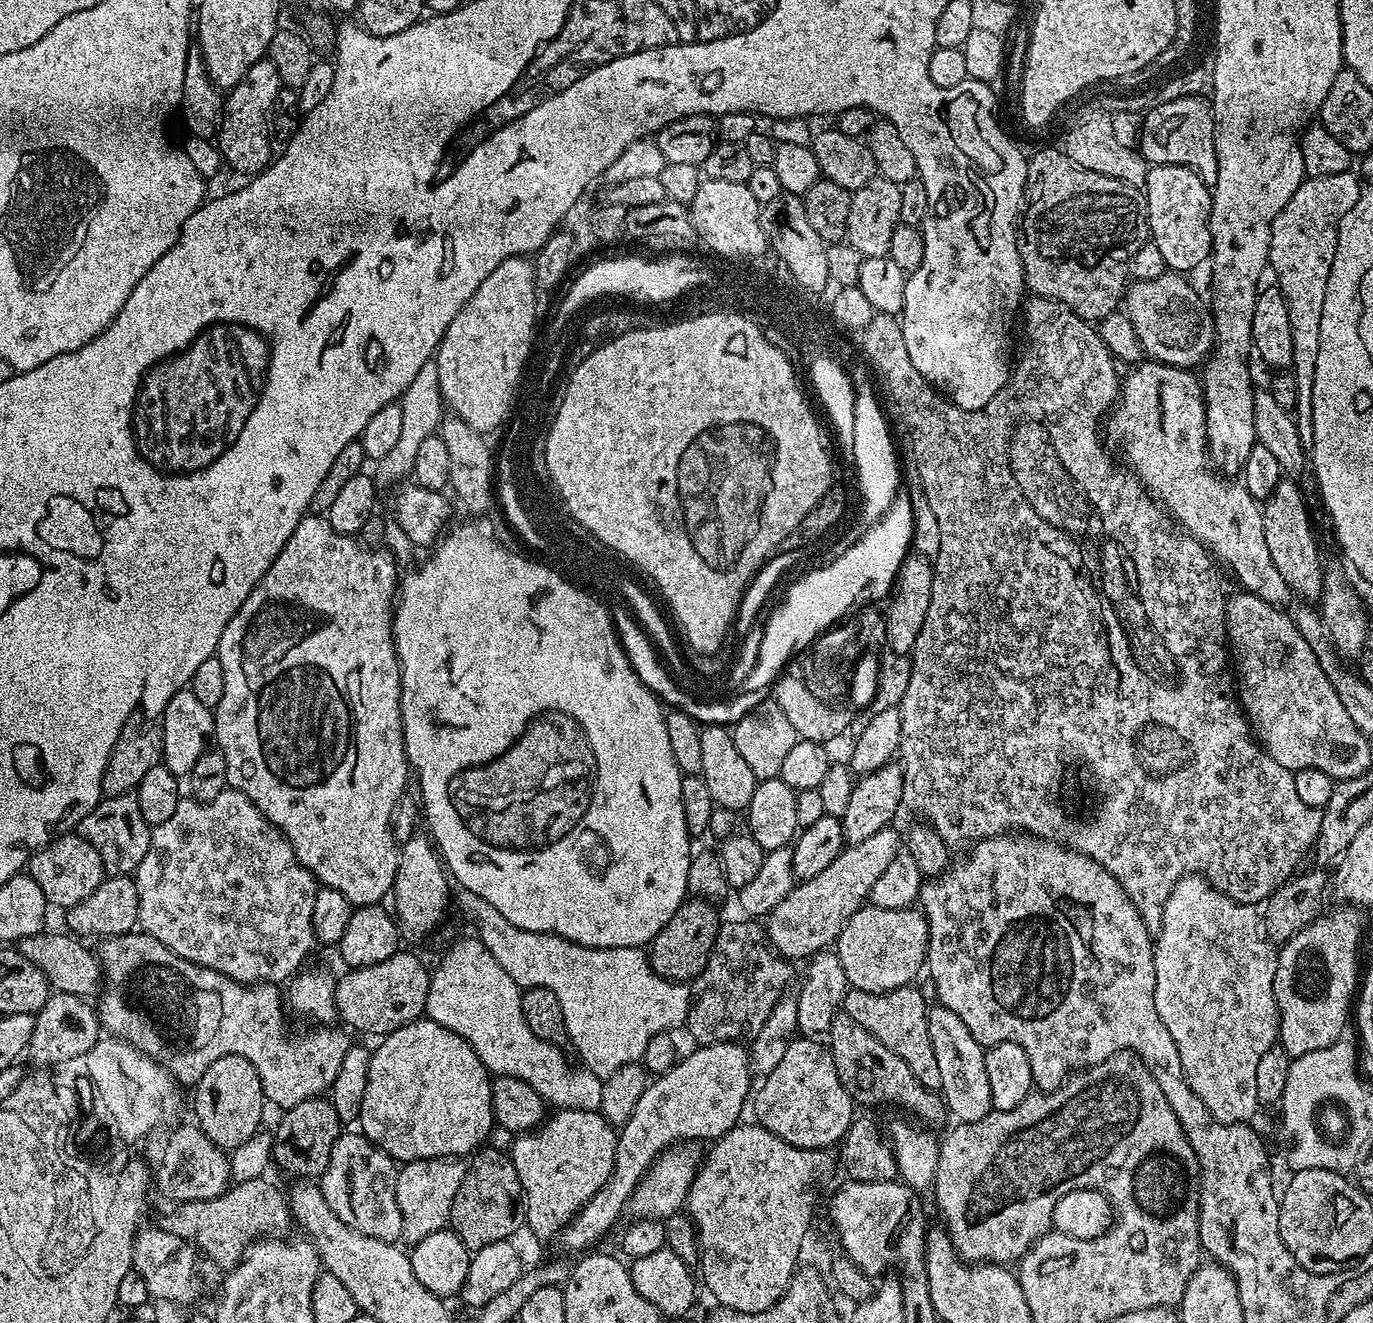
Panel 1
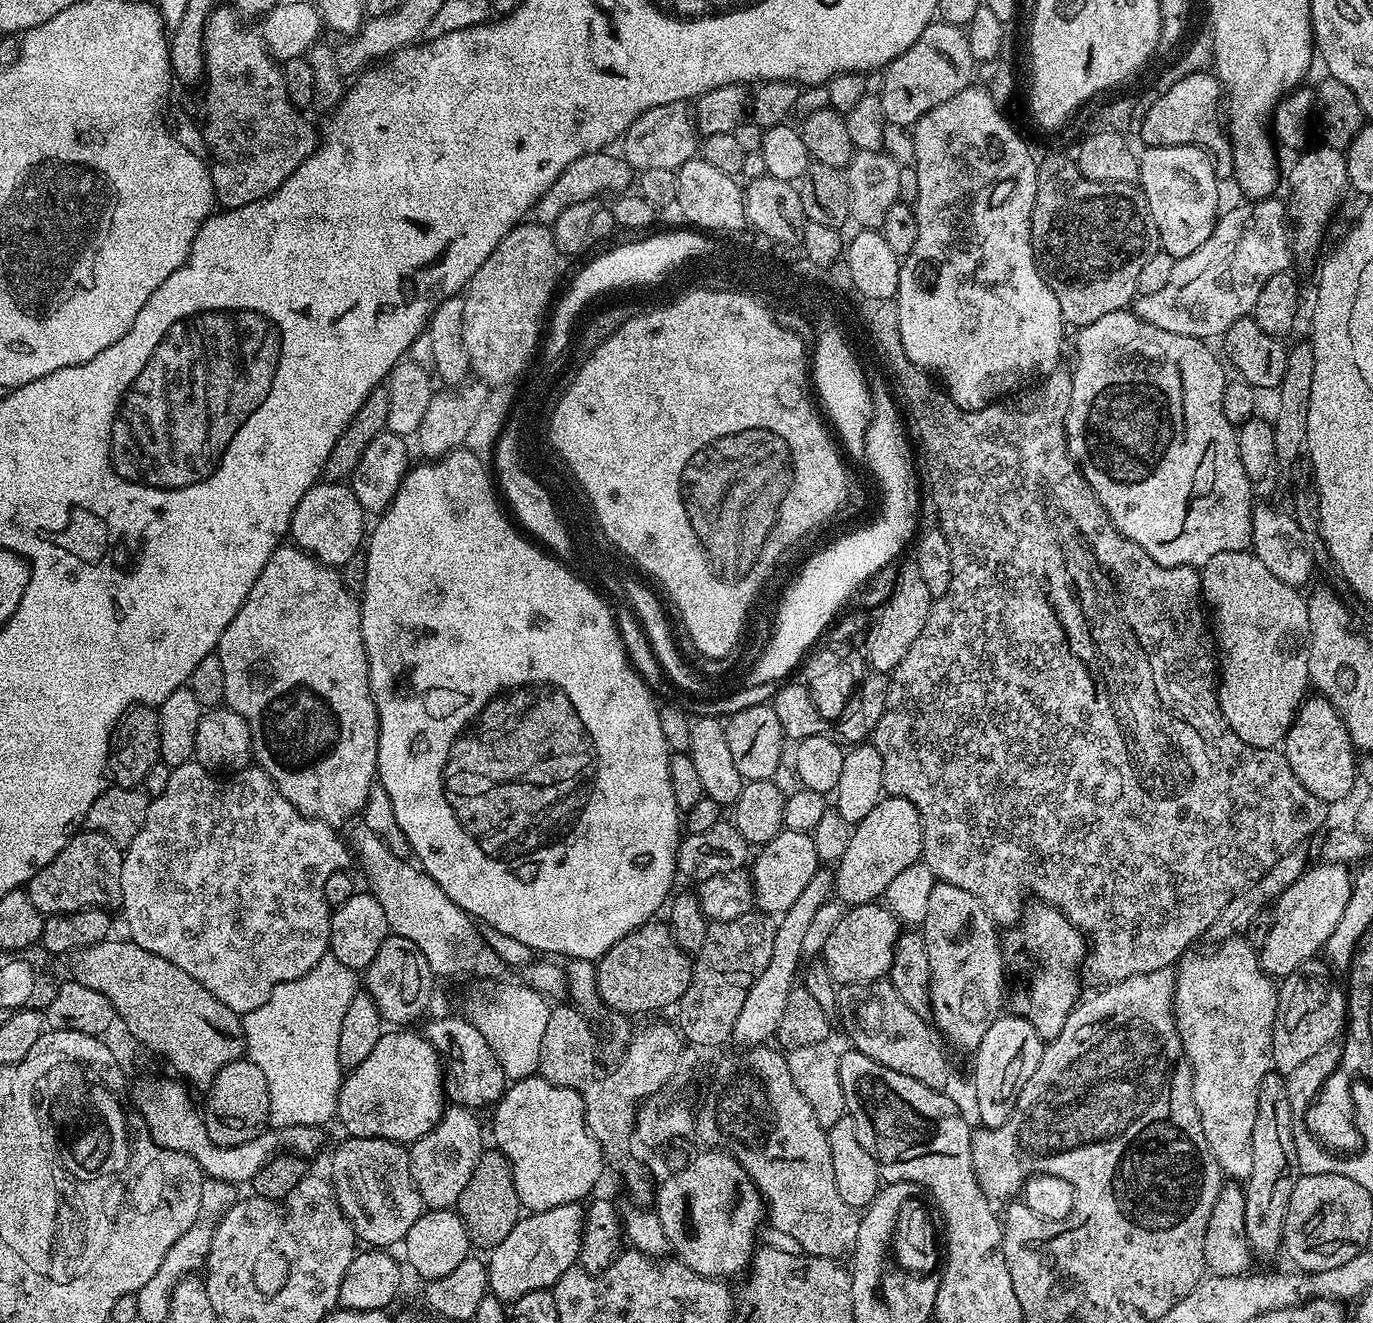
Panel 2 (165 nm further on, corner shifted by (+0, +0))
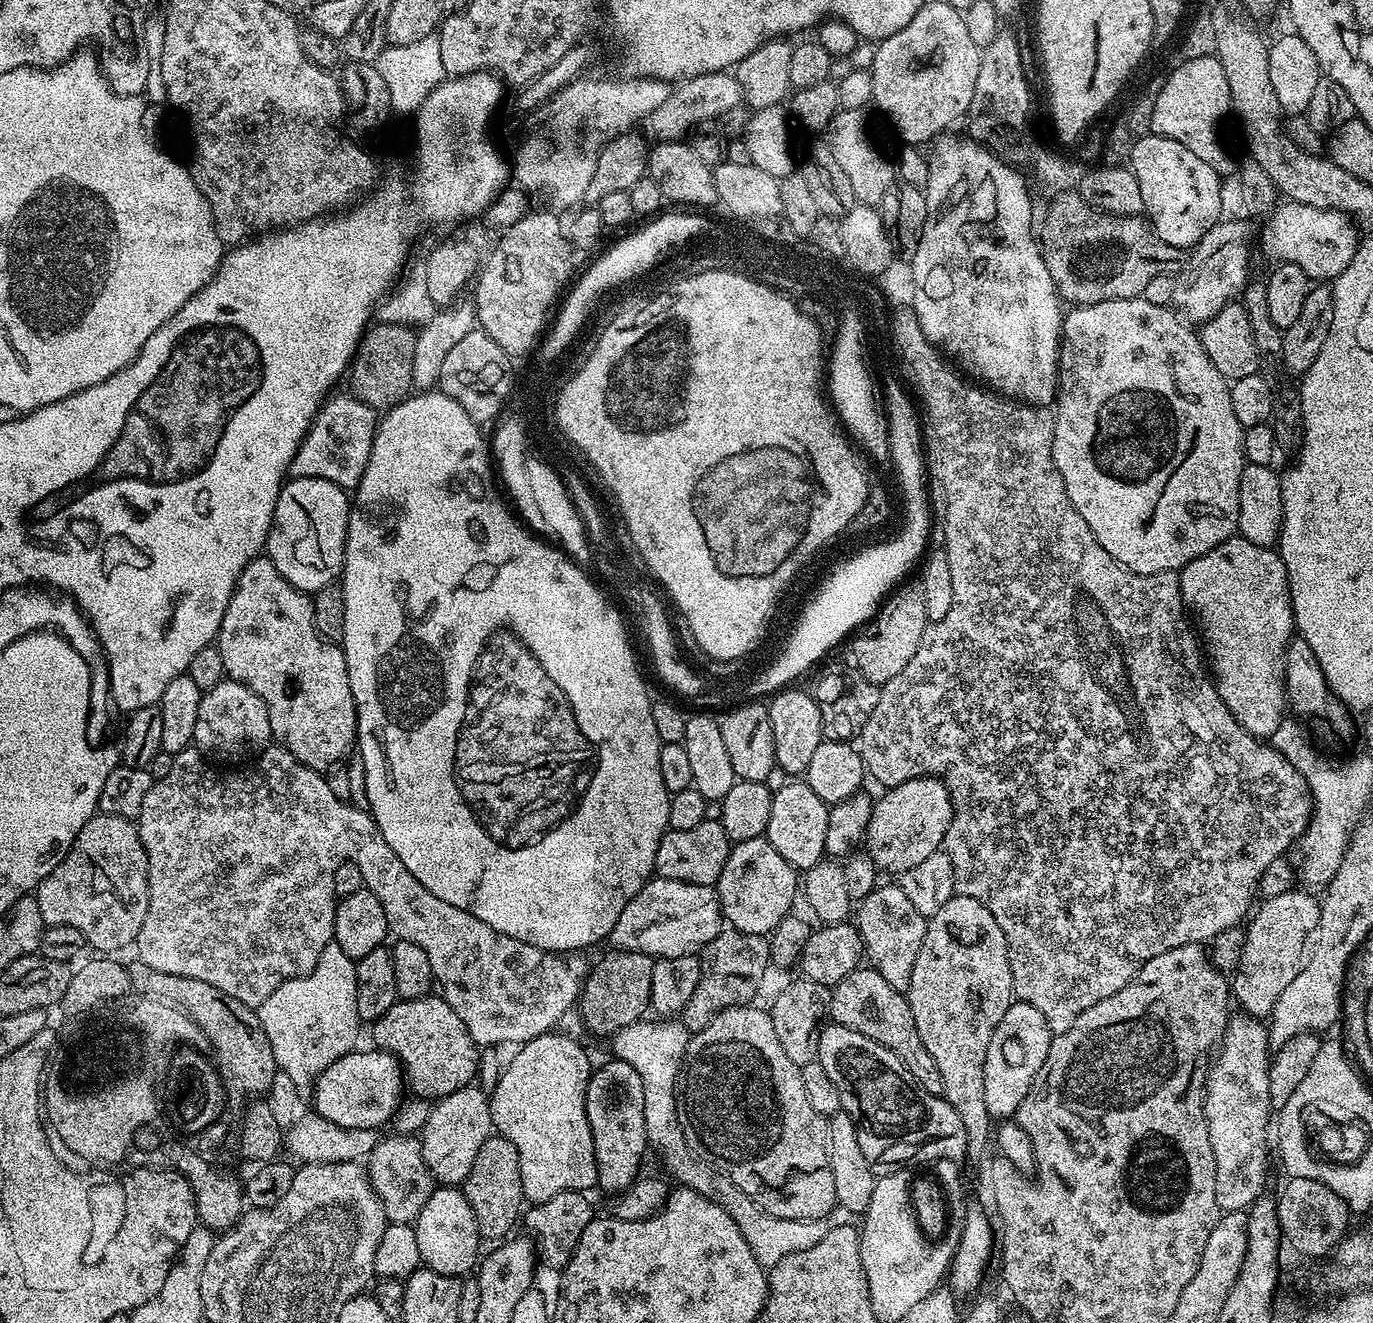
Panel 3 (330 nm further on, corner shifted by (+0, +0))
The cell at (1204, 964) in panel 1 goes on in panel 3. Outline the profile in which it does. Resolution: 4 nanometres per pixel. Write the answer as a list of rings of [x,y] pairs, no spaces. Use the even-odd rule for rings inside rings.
[[[1247,1014],[1239,1015],[1233,1015],[1229,1019],[1228,1029],[1224,1032],[1223,1040],[1219,1041],[1218,1051],[1211,1061],[1204,1082],[1204,1113],[1216,1167],[1214,1198],[1218,1202],[1221,1213],[1245,1211],[1265,1193],[1264,1182],[1268,1176],[1266,1170],[1268,1140],[1270,1144],[1268,1115],[1273,1115],[1274,1112],[1270,1098],[1270,1074],[1268,1073],[1270,1045],[1267,1027],[1257,1017]]]

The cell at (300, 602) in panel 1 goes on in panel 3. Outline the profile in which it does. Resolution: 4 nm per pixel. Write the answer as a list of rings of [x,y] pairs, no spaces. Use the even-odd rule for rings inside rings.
[[[267,555],[256,556],[246,570],[242,570],[214,644],[222,654],[225,677],[250,686],[250,690],[254,690],[254,694],[266,702],[273,741],[279,747],[290,750],[300,764],[324,774],[353,751],[356,744],[356,707],[350,690],[344,649],[339,643],[326,642],[320,635],[314,626],[312,596],[299,592],[290,582],[286,582]]]

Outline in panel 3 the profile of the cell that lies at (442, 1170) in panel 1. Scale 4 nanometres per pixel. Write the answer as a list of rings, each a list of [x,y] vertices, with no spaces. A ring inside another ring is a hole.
[[[469,1086],[454,1090],[454,1094],[449,1096],[441,1096],[432,1104],[430,1118],[426,1118],[426,1126],[418,1133],[422,1158],[437,1185],[463,1185],[470,1174],[470,1166],[474,1166],[474,1157],[478,1154],[482,1142],[486,1142],[488,1137],[493,1135],[489,1093],[476,1087]]]

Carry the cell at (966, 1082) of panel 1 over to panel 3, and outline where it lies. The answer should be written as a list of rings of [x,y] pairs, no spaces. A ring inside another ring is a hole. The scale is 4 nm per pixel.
[[[881,883],[864,900],[859,901],[854,916],[855,927],[860,929],[860,940],[864,944],[864,956],[867,963],[894,990],[907,993],[910,986],[910,974],[914,974],[914,962],[918,950],[922,950],[922,938],[926,938],[928,920],[910,903],[910,898],[902,894],[899,883]]]

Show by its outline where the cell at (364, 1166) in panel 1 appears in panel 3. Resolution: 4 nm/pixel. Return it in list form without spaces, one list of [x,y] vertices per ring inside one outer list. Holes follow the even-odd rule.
[[[412,1134],[391,1135],[385,1135],[369,1153],[366,1161],[368,1181],[378,1194],[389,1222],[412,1224],[422,1210],[422,1206],[426,1206],[426,1198],[430,1198],[434,1181],[422,1158],[422,1146],[419,1139]]]

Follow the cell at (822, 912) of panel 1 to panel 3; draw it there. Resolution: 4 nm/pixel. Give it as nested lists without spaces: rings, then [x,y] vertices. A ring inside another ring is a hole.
[[[923,776],[910,782],[902,782],[898,786],[887,789],[883,794],[885,796],[881,800],[877,799],[872,806],[866,833],[866,855],[881,873],[899,874],[910,870],[910,866],[918,866],[918,862],[930,858],[930,854],[943,849],[946,830],[950,830],[952,821],[952,799],[947,786],[935,776]]]

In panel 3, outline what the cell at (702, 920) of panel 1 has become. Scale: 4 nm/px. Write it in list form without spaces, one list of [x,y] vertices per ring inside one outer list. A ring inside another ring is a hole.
[[[612,950],[609,953],[609,956],[591,965],[588,975],[584,977],[578,1001],[585,1026],[605,1038],[639,1021],[649,1011],[650,974],[654,967],[653,957],[640,952]]]

